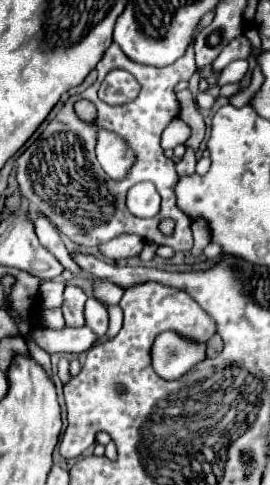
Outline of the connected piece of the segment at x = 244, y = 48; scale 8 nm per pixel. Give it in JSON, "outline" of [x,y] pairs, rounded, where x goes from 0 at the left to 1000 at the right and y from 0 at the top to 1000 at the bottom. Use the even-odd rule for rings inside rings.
{"outline":[[[893,74],[885,82],[863,82],[856,91],[841,91],[841,99],[826,99],[826,107],[789,124],[781,144],[789,144],[796,153],[811,153],[811,148],[826,148],[826,140],[833,140],[841,132],[856,132],[863,124],[915,120],[922,111],[930,111],[930,91],[922,91],[922,82],[915,82],[907,74]]]}

